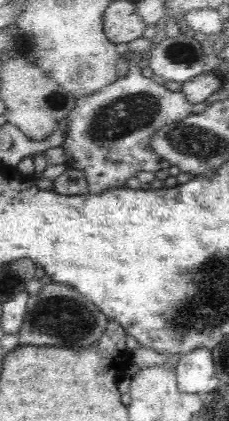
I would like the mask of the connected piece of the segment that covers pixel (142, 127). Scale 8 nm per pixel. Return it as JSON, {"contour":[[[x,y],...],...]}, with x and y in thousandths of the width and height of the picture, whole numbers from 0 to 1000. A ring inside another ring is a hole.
{"contour":[[[576,150],[550,181],[515,185],[476,204],[454,204],[415,223],[332,235],[328,259],[310,261],[279,285],[284,333],[262,344],[279,349],[293,371],[279,390],[297,399],[367,409],[397,461],[432,461],[476,444],[546,444],[546,432],[616,404],[686,409],[751,394],[734,380],[672,363],[659,337],[686,309],[755,290],[790,290],[821,280],[825,271],[838,271],[838,252],[790,216],[729,211],[707,192],[624,169],[594,150]]]}

